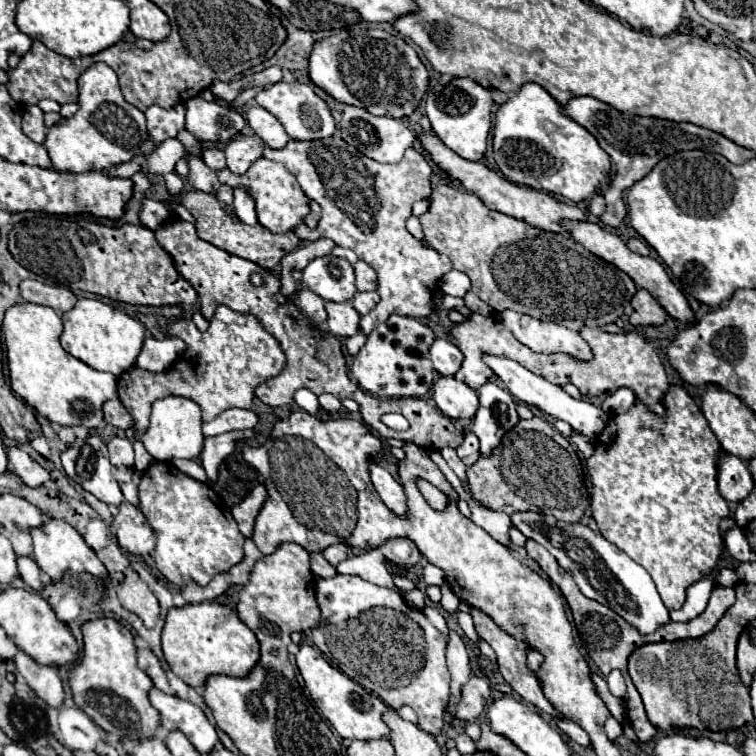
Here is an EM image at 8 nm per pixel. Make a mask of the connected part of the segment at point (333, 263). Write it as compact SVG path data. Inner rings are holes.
M335 255L313 259L303 269L303 285L317 293L321 299L335 303L349 301L357 293L351 263Z

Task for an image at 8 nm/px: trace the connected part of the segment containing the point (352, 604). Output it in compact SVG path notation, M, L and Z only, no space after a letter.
M335 575L333 579L323 579L317 583L317 601L319 601L319 607L321 607L321 621L317 623L317 627L313 627L311 631L311 637L313 637L313 643L315 647L325 655L325 659L337 667L339 671L343 671L347 677L351 677L353 681L361 683L361 687L365 687L369 693L375 693L385 705L393 707L393 709L399 709L401 705L409 705L415 709L417 717L419 717L419 727L427 733L441 733L443 729L443 711L447 709L447 703L449 703L449 669L447 669L447 663L445 663L445 639L443 635L429 623L429 619L415 607L409 607L399 593L395 593L393 589L387 589L387 587L377 587L357 575Z

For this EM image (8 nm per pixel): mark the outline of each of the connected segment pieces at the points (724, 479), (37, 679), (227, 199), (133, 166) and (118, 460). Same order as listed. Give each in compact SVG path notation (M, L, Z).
M721 453L717 459L717 485L725 501L743 501L751 493L751 473L743 459Z
M17 651L17 655L13 657L13 663L15 663L17 673L23 675L27 685L37 693L37 697L47 701L47 705L51 707L59 707L63 703L65 691L63 691L63 683L55 667L39 665L23 651Z
M222 185L216 192L216 196L224 204L225 209L231 215L235 215L233 207L233 189L227 185Z
M135 157L135 159L129 161L129 163L123 163L123 165L119 165L119 167L111 167L107 173L109 173L111 177L133 177L133 175L141 169L141 165L143 165L143 161L141 161L139 157Z
M113 437L107 443L109 459L115 469L131 469L133 471L133 445L125 437Z

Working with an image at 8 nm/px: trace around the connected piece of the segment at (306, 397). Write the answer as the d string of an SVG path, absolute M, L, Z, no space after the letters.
M299 389L293 399L295 399L295 405L299 405L307 413L317 413L317 409L319 409L319 401L309 389Z

